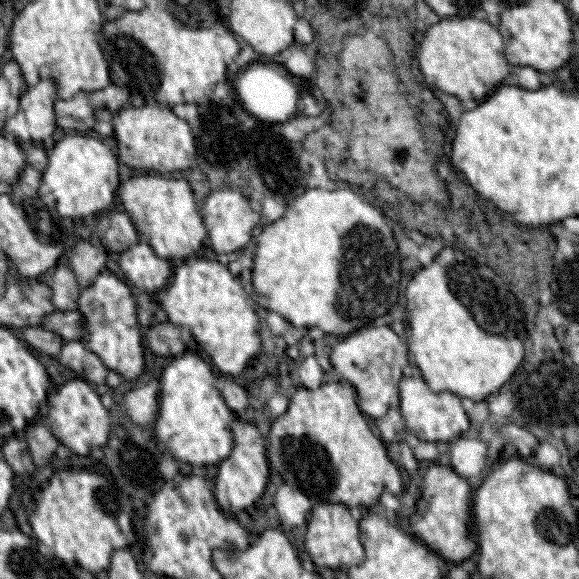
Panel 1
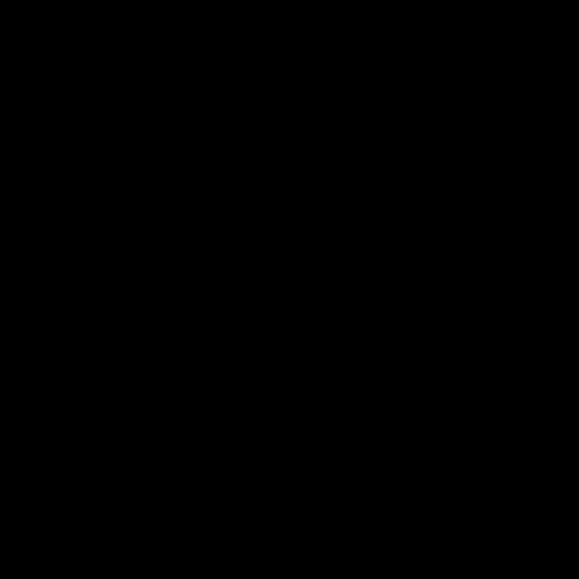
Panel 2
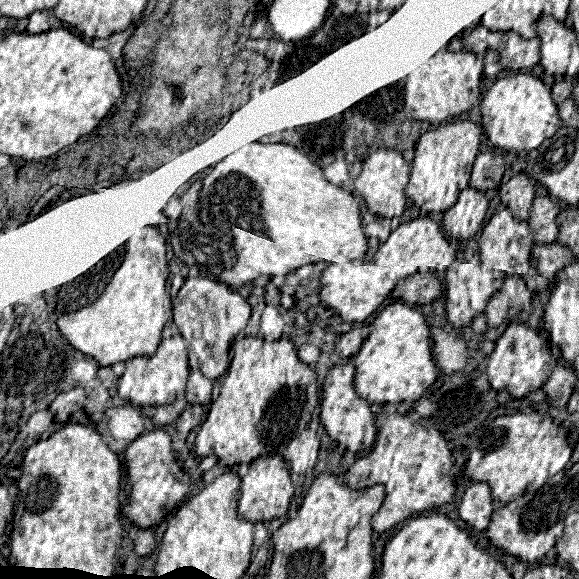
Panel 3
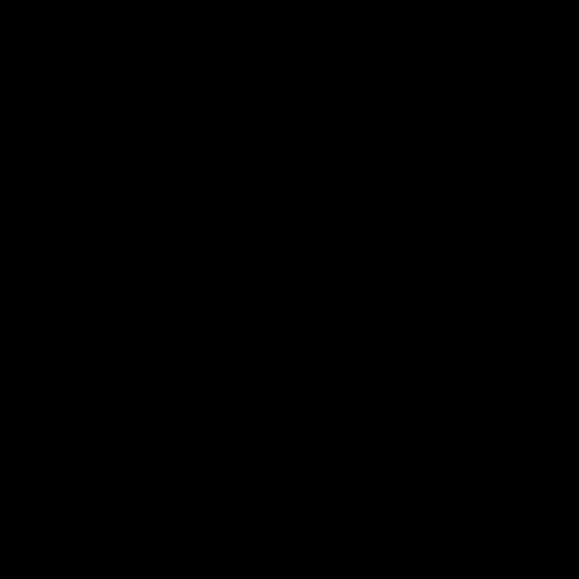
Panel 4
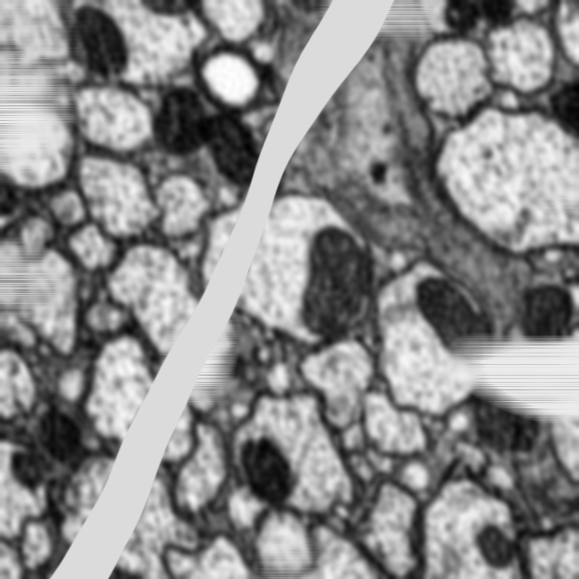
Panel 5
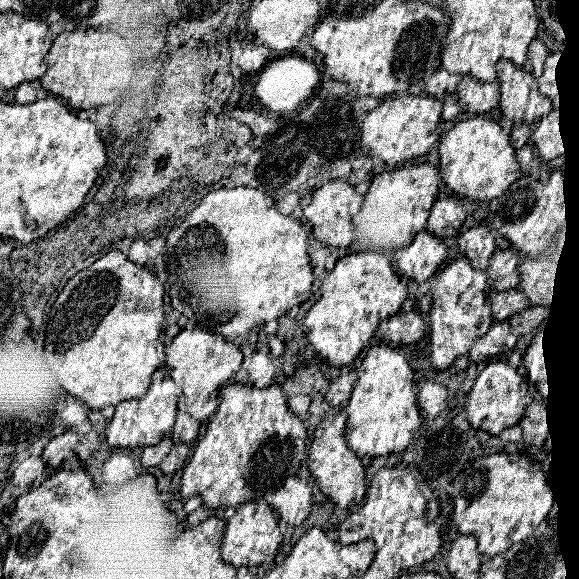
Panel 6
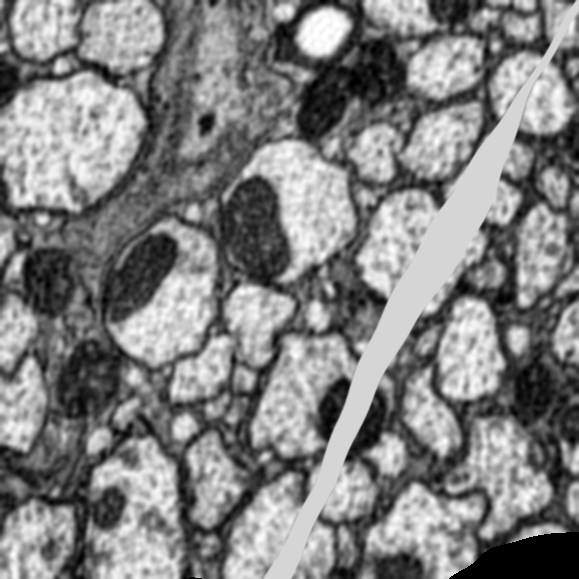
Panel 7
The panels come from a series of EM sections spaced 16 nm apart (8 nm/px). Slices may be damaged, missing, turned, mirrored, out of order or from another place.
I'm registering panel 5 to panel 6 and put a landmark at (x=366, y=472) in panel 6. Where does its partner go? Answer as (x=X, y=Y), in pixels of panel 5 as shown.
(x=173, y=480)

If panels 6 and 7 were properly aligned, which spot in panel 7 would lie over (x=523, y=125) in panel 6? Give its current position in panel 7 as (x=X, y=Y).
(x=575, y=55)

